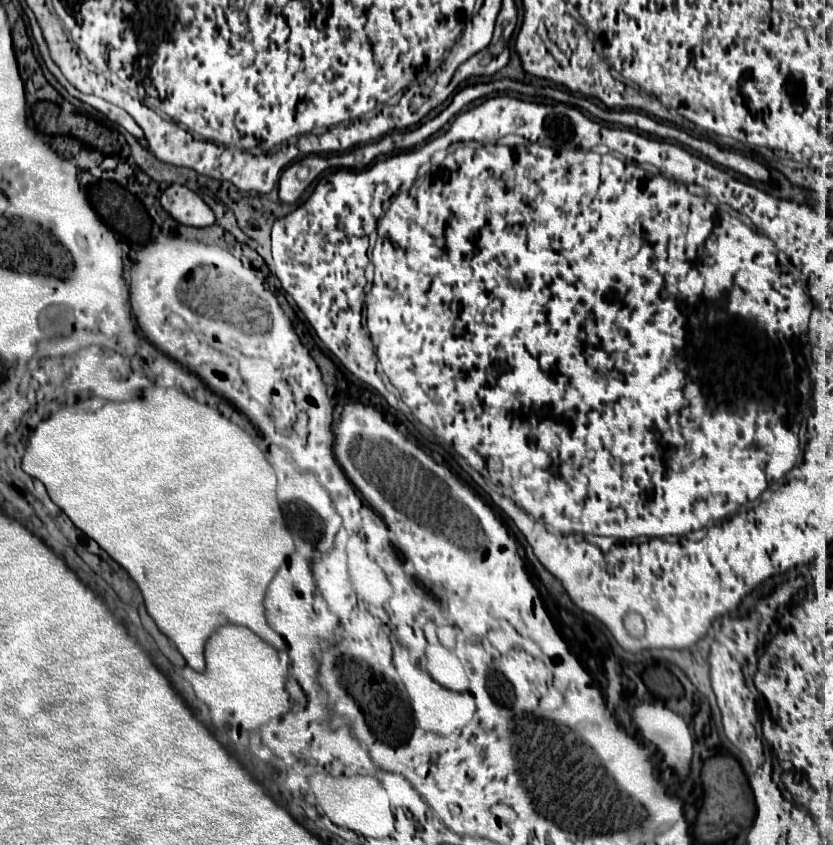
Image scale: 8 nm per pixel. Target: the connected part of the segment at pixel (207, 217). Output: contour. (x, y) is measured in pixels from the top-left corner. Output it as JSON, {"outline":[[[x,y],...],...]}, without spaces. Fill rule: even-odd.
{"outline":[[[171,185],[161,195],[163,209],[181,225],[209,227],[215,223],[215,215],[209,205],[185,185]]]}

